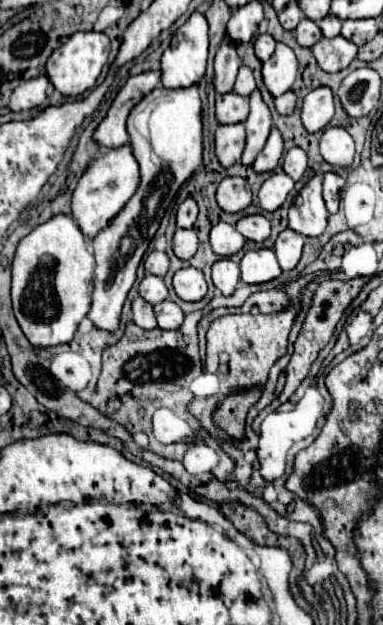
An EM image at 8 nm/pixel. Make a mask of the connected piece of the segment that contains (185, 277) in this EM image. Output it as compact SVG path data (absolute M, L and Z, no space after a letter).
M182 268L174 274L174 290L186 302L198 302L206 296L206 280L198 268Z

